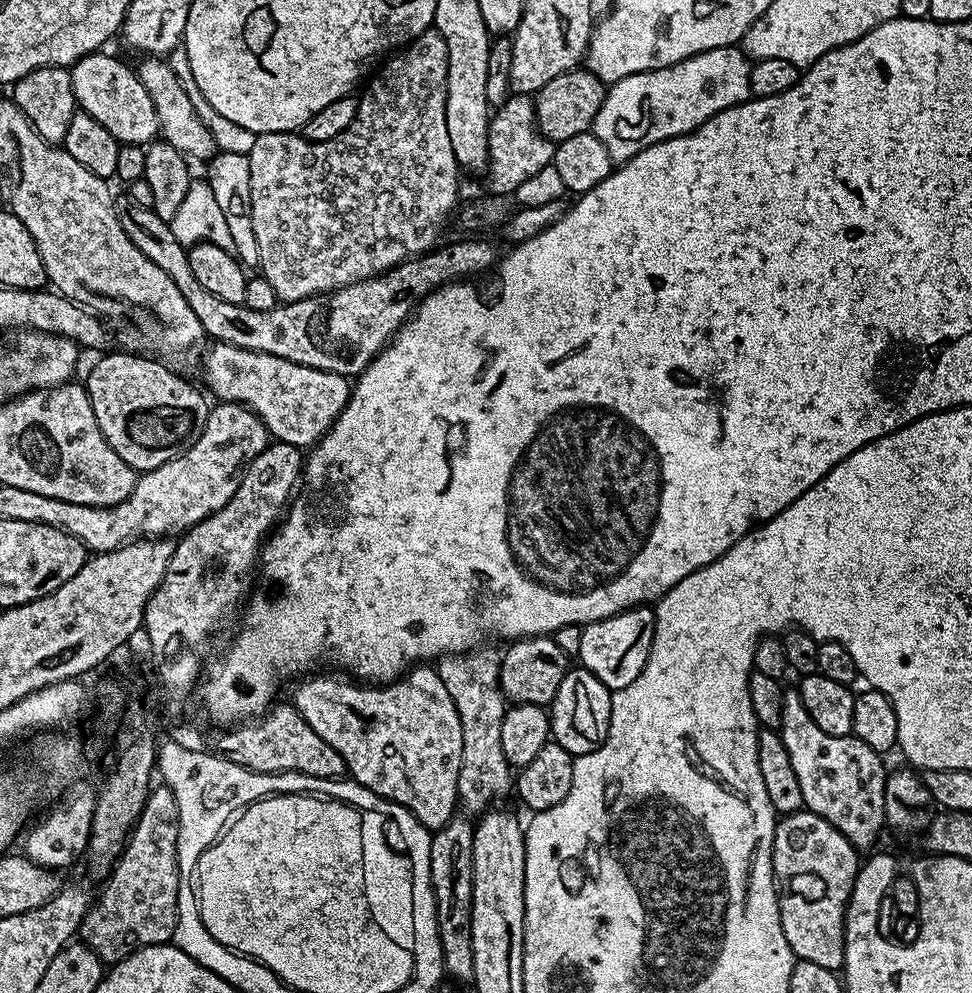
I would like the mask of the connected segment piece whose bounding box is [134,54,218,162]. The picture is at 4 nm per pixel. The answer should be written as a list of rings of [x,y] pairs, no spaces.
[[[151,54],[145,55],[140,65],[135,65],[136,77],[146,86],[146,94],[150,94],[150,102],[154,102],[154,110],[158,114],[160,123],[159,135],[170,146],[174,146],[178,151],[184,153],[185,157],[193,161],[211,161],[218,151],[216,140],[212,137],[210,129],[204,125],[204,120],[199,116],[197,105],[182,90],[182,82],[178,82],[178,74],[168,64],[167,59]]]

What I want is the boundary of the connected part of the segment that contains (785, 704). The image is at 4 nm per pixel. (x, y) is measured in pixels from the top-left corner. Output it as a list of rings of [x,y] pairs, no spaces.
[[[785,691],[782,698],[782,718],[780,719],[779,733],[782,742],[786,746],[786,754],[790,754],[790,763],[794,766],[794,774],[798,774],[798,782],[802,786],[802,798],[804,799],[804,808],[809,812],[818,814],[822,818],[826,818],[826,822],[830,822],[830,826],[834,826],[843,834],[857,850],[865,850],[880,836],[880,831],[885,831],[886,821],[884,818],[884,778],[886,775],[886,767],[882,761],[881,753],[870,750],[870,746],[866,746],[866,742],[856,739],[855,736],[831,736],[822,730],[818,730],[818,726],[814,726],[814,718],[810,718],[810,714],[806,714],[806,706],[802,706],[802,698],[799,691]]]

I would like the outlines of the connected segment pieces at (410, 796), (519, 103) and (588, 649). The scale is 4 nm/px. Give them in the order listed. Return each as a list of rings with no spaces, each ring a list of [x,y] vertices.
[[[416,666],[400,679],[383,686],[365,686],[352,678],[339,680],[336,676],[315,676],[299,681],[301,684],[297,686],[296,693],[290,697],[290,703],[292,707],[300,711],[302,718],[306,718],[306,722],[310,722],[310,730],[314,730],[314,734],[321,736],[327,744],[334,746],[334,750],[338,750],[338,754],[344,759],[347,775],[357,780],[362,787],[378,794],[383,800],[393,800],[396,804],[403,806],[410,814],[414,814],[414,818],[418,818],[418,822],[422,822],[424,828],[435,830],[446,826],[446,822],[450,822],[450,818],[458,812],[456,791],[458,790],[458,770],[462,762],[462,722],[458,722],[458,710],[454,710],[454,702],[450,699],[450,693],[446,690],[446,686],[442,686],[439,671],[432,666]]]
[[[528,94],[509,95],[506,103],[495,109],[488,122],[487,187],[498,195],[516,193],[522,182],[551,165],[555,152],[556,144],[546,139],[536,127],[535,99]]]
[[[648,606],[628,608],[625,612],[619,612],[610,618],[585,624],[582,627],[579,663],[609,690],[625,688],[630,686],[630,682],[634,682],[634,678],[638,678],[638,674],[642,674],[642,666],[646,666],[646,658],[652,649],[655,633],[656,613]]]

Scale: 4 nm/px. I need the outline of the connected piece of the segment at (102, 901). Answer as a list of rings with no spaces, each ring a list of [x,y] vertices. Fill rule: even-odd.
[[[166,786],[153,787],[142,814],[132,825],[124,853],[107,877],[104,893],[84,915],[79,939],[105,965],[124,960],[140,948],[171,941],[178,914],[178,802]]]

